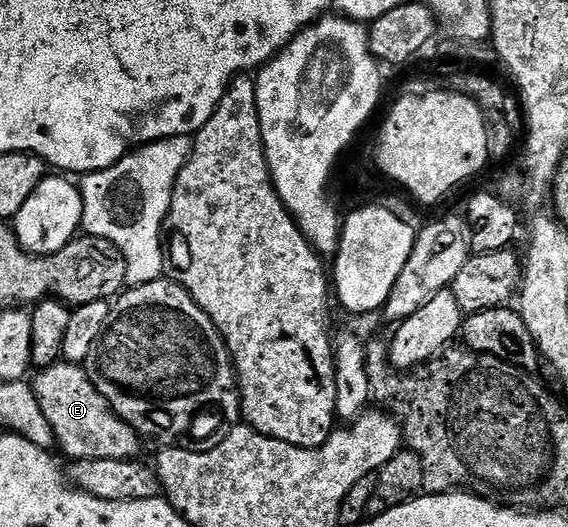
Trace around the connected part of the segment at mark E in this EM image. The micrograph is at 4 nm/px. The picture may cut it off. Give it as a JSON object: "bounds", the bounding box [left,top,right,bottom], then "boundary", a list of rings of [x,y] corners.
{"bounds":[33,361,141,460],"boundary":[[[60,361],[42,368],[38,374],[33,379],[35,396],[53,429],[58,450],[63,450],[68,460],[133,459],[140,454],[141,437],[112,409],[109,401],[97,393],[82,366]]]}

